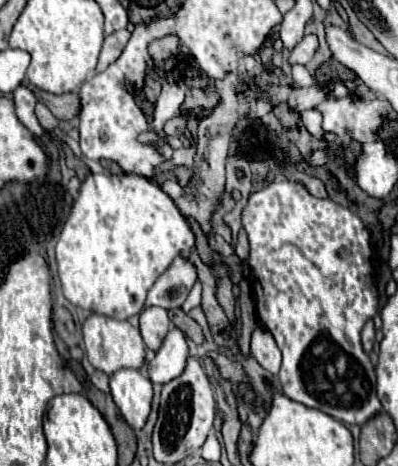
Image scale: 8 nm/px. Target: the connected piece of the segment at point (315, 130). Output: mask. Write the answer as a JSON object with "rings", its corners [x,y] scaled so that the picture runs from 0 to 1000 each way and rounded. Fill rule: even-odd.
{"rings":[[[771,234],[771,238],[756,242],[756,264],[766,268],[766,277],[771,277],[791,298],[807,298],[807,303],[817,303],[817,307],[837,307],[837,303],[842,303],[842,290],[827,285],[827,281],[817,281],[817,277],[807,273],[807,260],[812,260],[812,247],[807,247],[807,238],[796,238],[796,234]]]}

